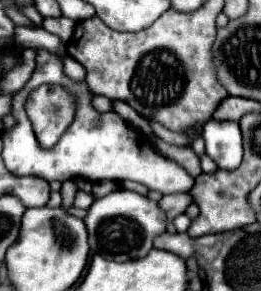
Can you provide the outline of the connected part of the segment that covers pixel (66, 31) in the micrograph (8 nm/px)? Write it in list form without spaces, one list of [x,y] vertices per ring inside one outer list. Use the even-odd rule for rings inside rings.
[[[59,16],[59,18],[43,18],[43,24],[41,24],[47,32],[51,34],[57,34],[63,42],[67,42],[71,36],[73,36],[73,28],[75,28],[75,22],[65,18],[65,16]]]

